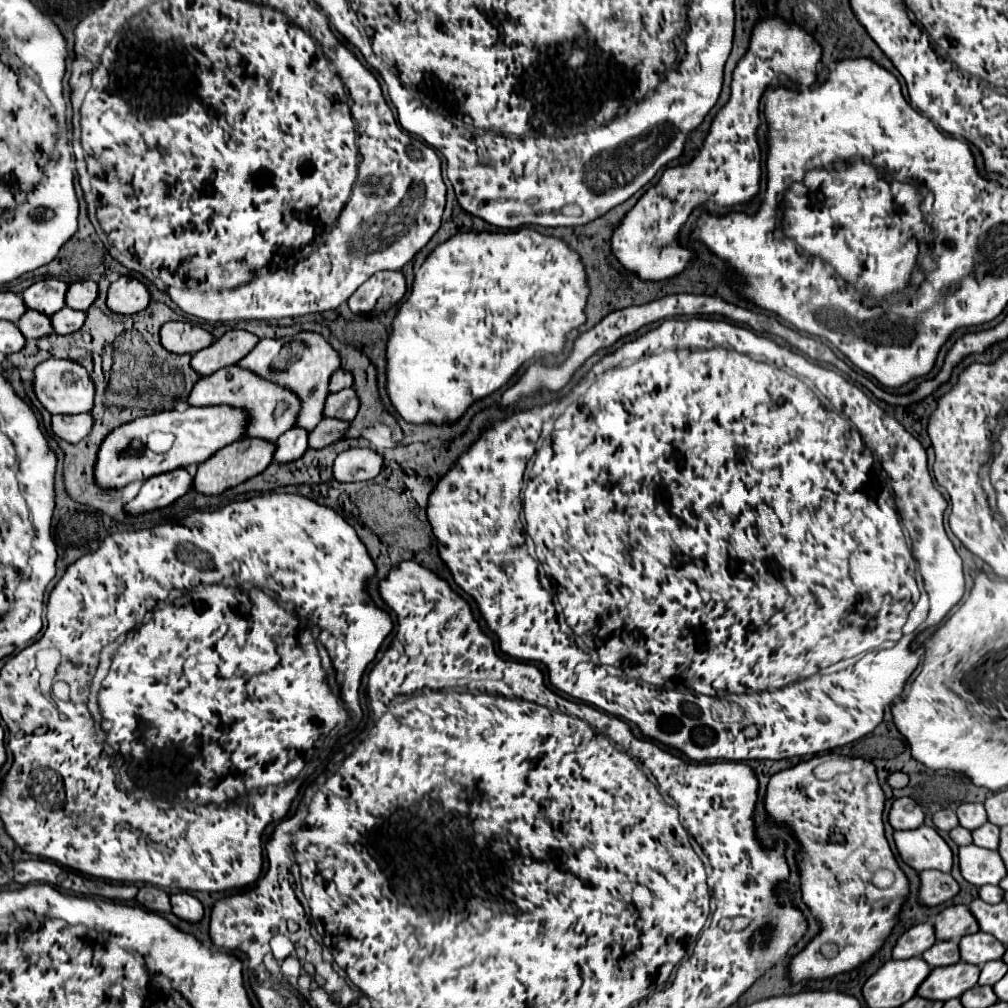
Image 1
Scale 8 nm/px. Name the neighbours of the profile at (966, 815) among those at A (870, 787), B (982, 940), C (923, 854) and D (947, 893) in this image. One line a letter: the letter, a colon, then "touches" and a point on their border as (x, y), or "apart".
A: apart
B: apart
C: apart
D: apart

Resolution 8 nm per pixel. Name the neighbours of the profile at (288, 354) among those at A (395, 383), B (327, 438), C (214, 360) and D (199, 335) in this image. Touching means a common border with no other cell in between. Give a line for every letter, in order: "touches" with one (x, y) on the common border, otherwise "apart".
A: apart
B: touches (316, 425)
C: touches (249, 351)
D: apart

